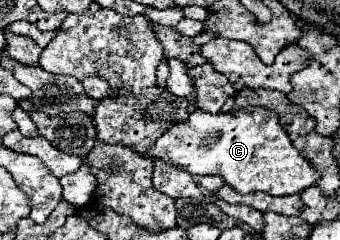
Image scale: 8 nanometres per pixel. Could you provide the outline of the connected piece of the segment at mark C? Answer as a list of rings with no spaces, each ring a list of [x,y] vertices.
[[[263,107],[235,109],[233,113],[217,113],[217,115],[197,109],[191,113],[187,123],[179,123],[173,129],[169,129],[163,137],[159,137],[147,153],[151,159],[169,161],[171,165],[177,165],[179,169],[185,169],[193,175],[221,175],[225,183],[241,195],[255,193],[255,191],[263,191],[269,195],[281,195],[281,197],[295,195],[319,181],[319,173],[293,147],[287,131],[279,123],[279,117],[273,111],[263,109]]]

